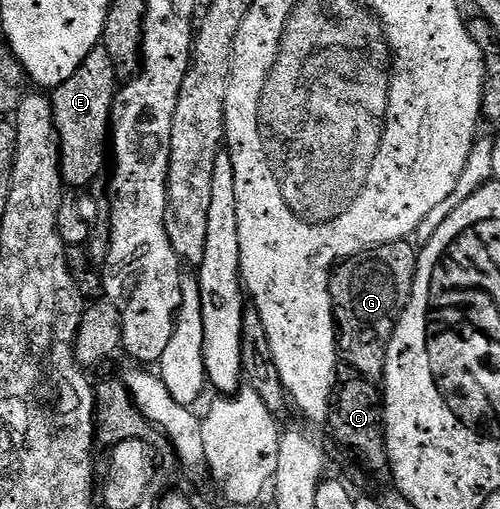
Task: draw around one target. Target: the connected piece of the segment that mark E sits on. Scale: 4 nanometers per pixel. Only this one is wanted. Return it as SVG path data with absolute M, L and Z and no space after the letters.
M102 47L94 49L65 83L50 94L51 110L55 116L55 129L59 133L59 170L64 186L83 191L87 184L103 169L103 153L109 149L109 122L115 102L117 78L113 59Z

